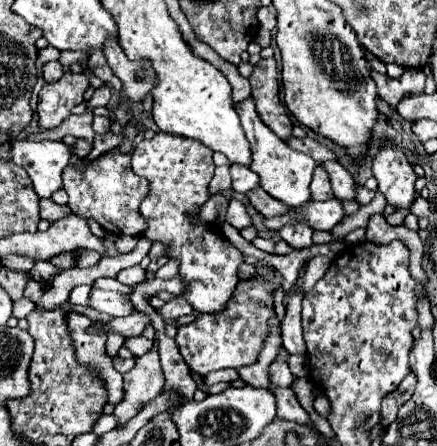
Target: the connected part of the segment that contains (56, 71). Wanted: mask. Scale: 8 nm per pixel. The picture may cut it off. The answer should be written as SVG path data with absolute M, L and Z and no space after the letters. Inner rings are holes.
M57 60L47 62L47 64L43 64L43 68L41 68L41 76L43 76L45 82L57 82L57 80L63 76L63 68L61 68L61 64L59 64Z

